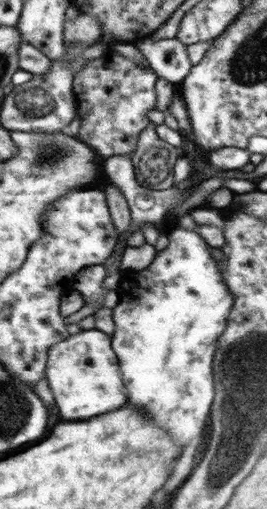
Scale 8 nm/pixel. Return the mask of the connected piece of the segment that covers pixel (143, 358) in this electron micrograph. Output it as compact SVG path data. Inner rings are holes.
M175 227L168 232L168 245L159 251L151 265L139 270L121 270L118 285L119 302L112 309L115 332L112 347L121 353L121 365L125 365L125 381L129 381L129 403L147 409L161 425L173 429L179 445L197 445L205 437L211 421L211 405L215 403L213 359L217 351L217 339L227 327L229 311L235 298L229 290L217 260L211 257L211 248L198 229Z

